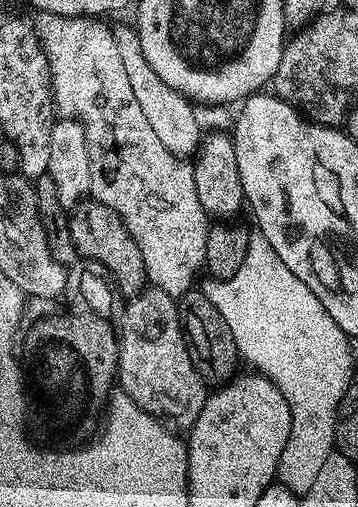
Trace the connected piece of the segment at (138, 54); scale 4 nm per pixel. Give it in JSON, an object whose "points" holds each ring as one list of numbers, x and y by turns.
{"points":[[125,24,116,25,113,28,113,37,115,46,119,46,119,55,123,58,123,71,127,74,127,79,131,81,131,90,135,90,135,98,143,110,143,115,147,117,151,130,155,130,159,142,163,142,163,146,167,146,171,154,182,158,192,157,198,151,203,139,201,124,197,121,196,110,193,109,196,107,188,96,167,86,167,82,163,82,163,78,159,78,159,74,151,70,147,58,143,58,143,46,137,37,136,27,129,25,128,28]]}

